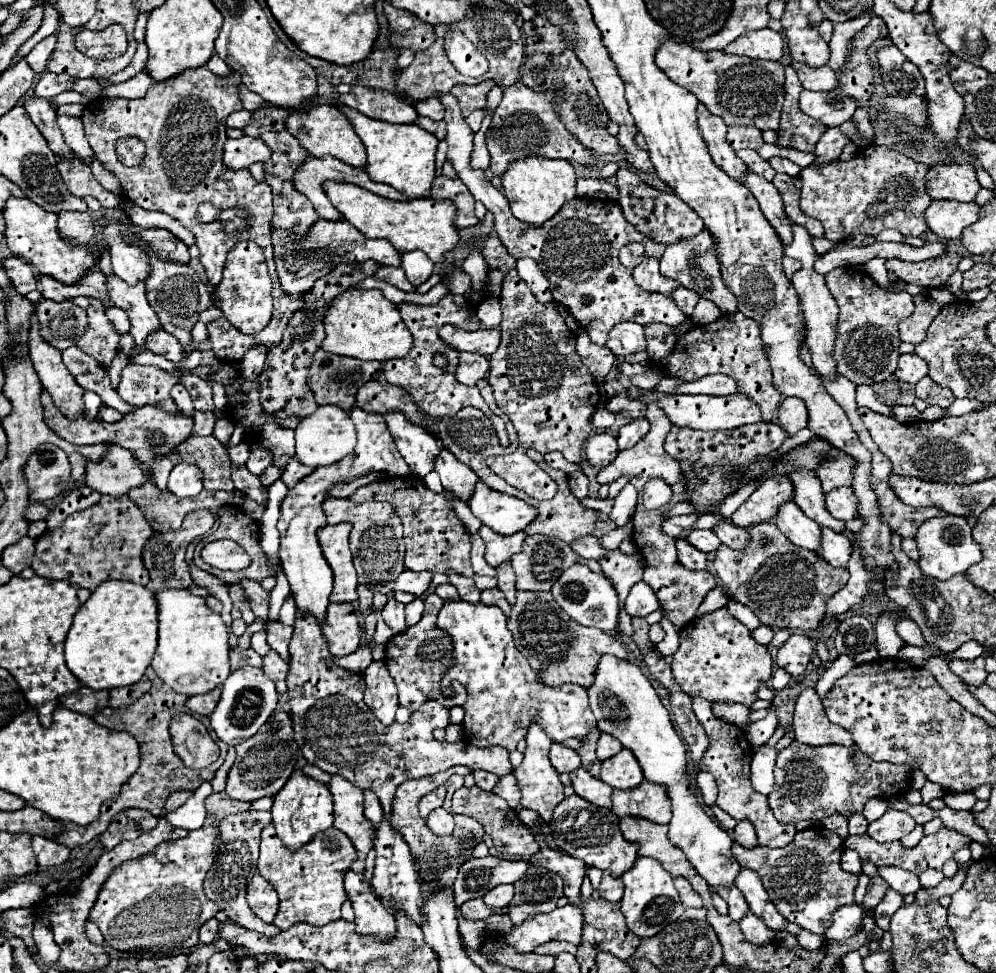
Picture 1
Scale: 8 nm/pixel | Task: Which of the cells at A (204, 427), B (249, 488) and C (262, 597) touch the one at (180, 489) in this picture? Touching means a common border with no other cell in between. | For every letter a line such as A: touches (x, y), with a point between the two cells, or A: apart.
A: apart
B: apart
C: apart

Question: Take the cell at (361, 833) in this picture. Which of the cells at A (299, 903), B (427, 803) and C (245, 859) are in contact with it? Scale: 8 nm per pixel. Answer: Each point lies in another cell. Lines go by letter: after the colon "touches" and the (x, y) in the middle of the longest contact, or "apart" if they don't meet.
A: touches (349, 840)
B: apart
C: apart

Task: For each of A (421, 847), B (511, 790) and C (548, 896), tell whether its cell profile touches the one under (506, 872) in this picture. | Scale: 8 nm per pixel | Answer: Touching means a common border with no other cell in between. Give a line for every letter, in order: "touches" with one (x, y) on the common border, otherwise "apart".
A: touches (457, 873)
B: apart
C: touches (523, 874)

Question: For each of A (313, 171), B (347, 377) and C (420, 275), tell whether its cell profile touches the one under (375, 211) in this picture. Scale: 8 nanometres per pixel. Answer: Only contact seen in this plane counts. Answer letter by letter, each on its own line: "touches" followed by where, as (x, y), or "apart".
A: touches (357, 186)
B: apart
C: touches (421, 251)

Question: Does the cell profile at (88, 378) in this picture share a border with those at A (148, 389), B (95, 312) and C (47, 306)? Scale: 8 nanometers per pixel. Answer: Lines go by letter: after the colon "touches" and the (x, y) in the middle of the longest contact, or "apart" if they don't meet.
A: touches (124, 400)
B: touches (91, 356)
C: touches (69, 346)

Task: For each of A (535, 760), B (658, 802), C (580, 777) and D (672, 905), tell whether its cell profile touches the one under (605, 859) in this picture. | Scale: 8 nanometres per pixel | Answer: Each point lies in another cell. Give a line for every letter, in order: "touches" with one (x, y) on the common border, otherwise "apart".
A: touches (553, 810)
B: touches (614, 812)
C: touches (591, 802)
D: touches (629, 868)

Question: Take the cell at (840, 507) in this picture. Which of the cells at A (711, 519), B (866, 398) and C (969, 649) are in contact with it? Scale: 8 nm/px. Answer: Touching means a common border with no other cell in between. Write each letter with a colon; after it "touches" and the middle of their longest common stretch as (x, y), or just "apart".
A: apart
B: apart
C: apart

